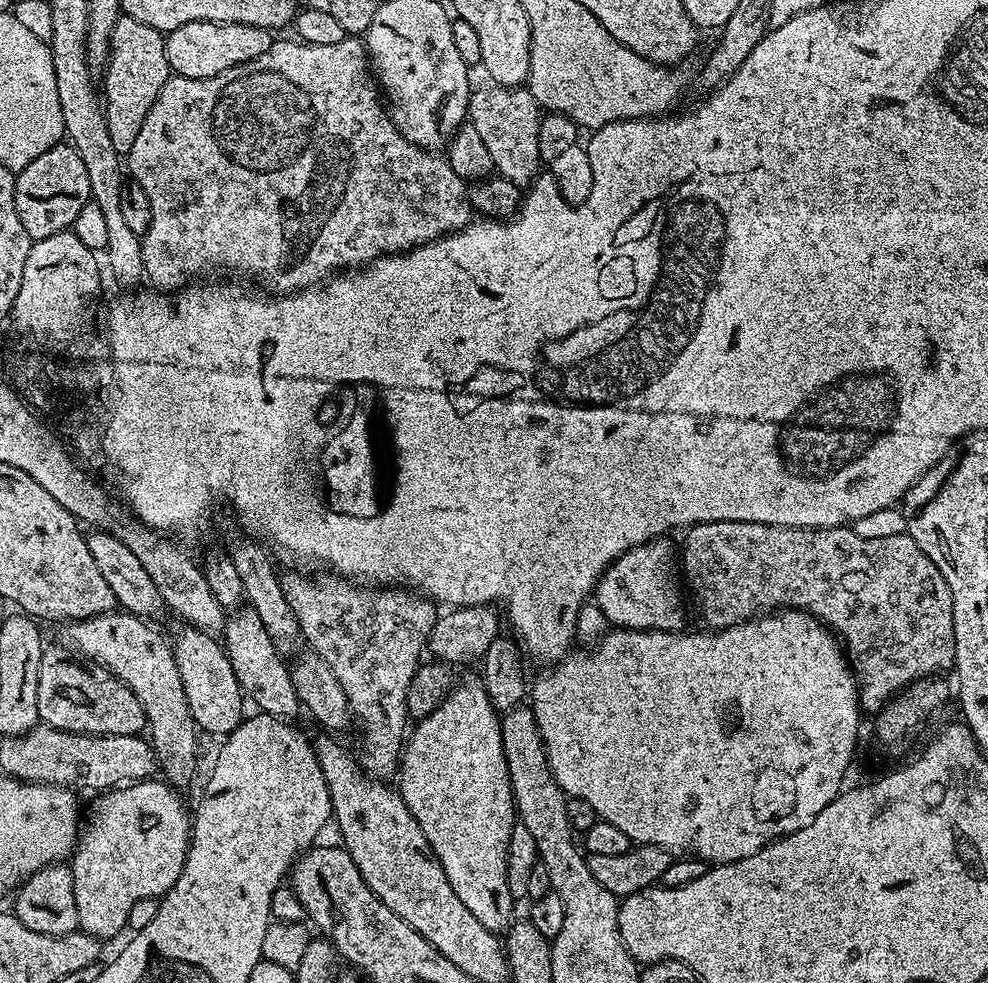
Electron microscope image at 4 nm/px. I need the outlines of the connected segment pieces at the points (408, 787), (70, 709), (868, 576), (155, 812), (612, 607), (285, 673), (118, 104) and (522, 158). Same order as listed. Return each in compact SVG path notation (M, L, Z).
M479 679L468 680L465 684L457 683L434 711L423 716L421 720L415 721L414 727L407 733L406 743L403 745L402 755L398 761L399 780L398 791L400 797L406 802L410 814L414 814L418 826L422 826L422 834L426 834L426 842L430 842L432 852L438 858L438 862L446 874L446 882L450 882L451 888L454 889L454 894L458 894L462 906L466 906L466 910L470 910L470 914L474 914L474 918L478 918L478 922L482 922L482 926L486 926L486 930L497 934L507 933L514 920L514 915L512 916L514 901L510 894L508 879L506 878L508 843L510 842L512 828L518 822L518 817L516 815L516 804L512 800L512 787L510 786L510 774L506 766L506 754L502 750L500 716L496 709L493 708L484 685Z
M48 646L42 654L42 666L38 674L40 720L51 728L93 736L135 736L143 733L146 717L142 702L138 702L134 693L108 669L89 666L79 659L71 660L67 656L69 653L60 648Z
M706 522L694 524L683 533L682 544L682 576L686 588L692 591L690 604L696 607L696 612L705 620L707 627L712 630L732 628L744 620L751 620L765 610L776 610L781 606L791 606L796 610L809 612L821 624L827 626L842 641L842 647L848 657L849 665L856 678L856 686L860 690L860 707L865 713L875 714L892 699L904 691L915 680L923 680L933 674L949 671L954 662L954 610L950 602L950 586L946 586L946 578L938 574L938 566L926 558L922 546L914 542L907 534L894 534L892 538L861 538L854 534L851 526L839 528L791 528L790 526L770 526L758 522Z
M149 778L127 786L117 786L105 791L93 806L93 816L88 820L88 833L70 857L70 867L74 878L75 902L78 905L79 931L107 942L111 936L128 928L128 915L134 902L141 898L159 898L169 892L178 882L188 857L188 841L192 834L190 812L180 801L181 793L176 788Z
M667 535L657 536L655 540L647 540L626 550L600 575L600 581L594 589L594 602L608 619L609 625L619 628L644 628L647 632L679 632L685 627L686 600L685 597L684 600L680 597L682 584L678 579L678 548L668 539Z
M241 606L227 617L222 635L222 645L227 652L230 664L233 666L234 674L240 683L241 690L249 701L257 704L259 711L268 716L276 716L280 720L289 722L295 721L296 715L301 715L302 705L298 694L294 690L294 682L289 665L285 657L279 656L276 652L274 642L270 642L270 634L266 634L266 626L262 626L262 618L258 618L258 610L251 606Z
M120 15L112 31L112 46L108 50L108 62L103 69L102 103L106 126L110 130L110 142L121 158L127 157L130 146L134 146L138 134L142 130L142 122L146 122L146 114L150 114L150 106L158 98L162 86L166 86L170 69L166 58L165 33L154 30L154 26L146 26L146 22L138 22L138 18Z
M487 87L480 88L477 92L475 89L469 95L467 119L478 129L478 134L492 159L493 169L512 184L527 186L536 179L542 168L538 142L542 109L527 87Z

